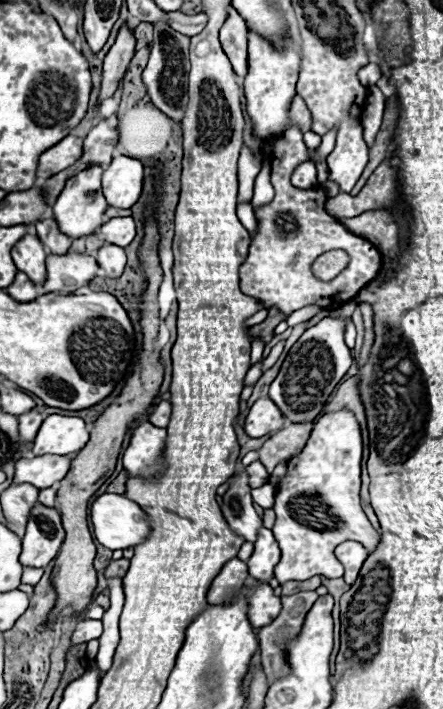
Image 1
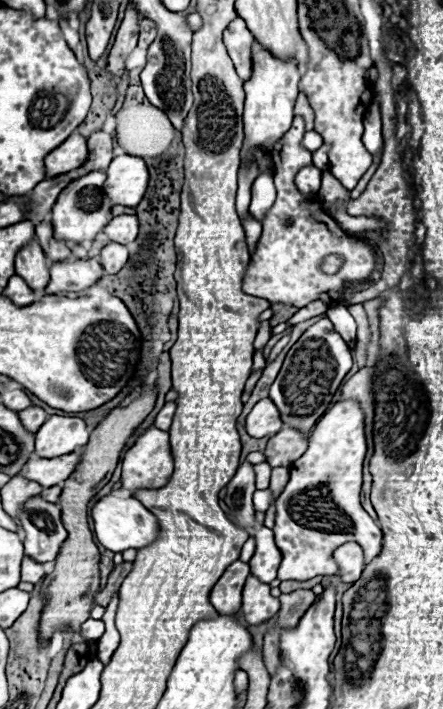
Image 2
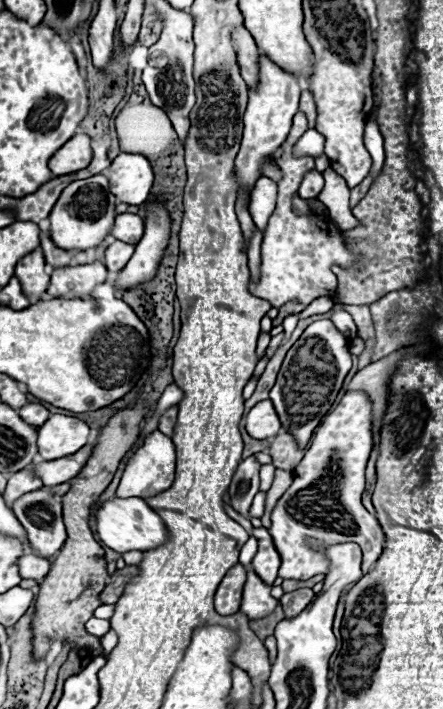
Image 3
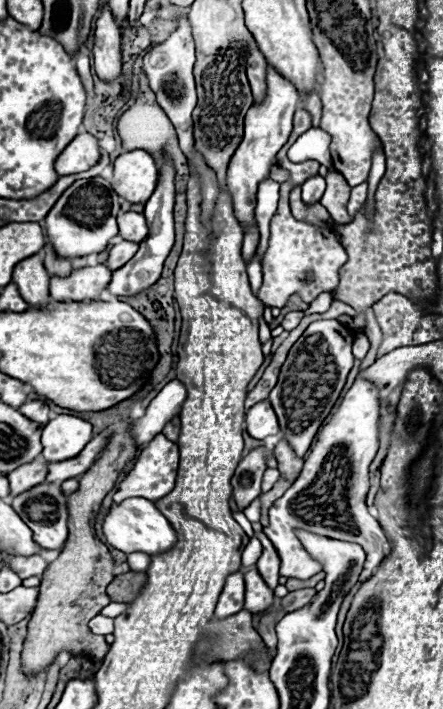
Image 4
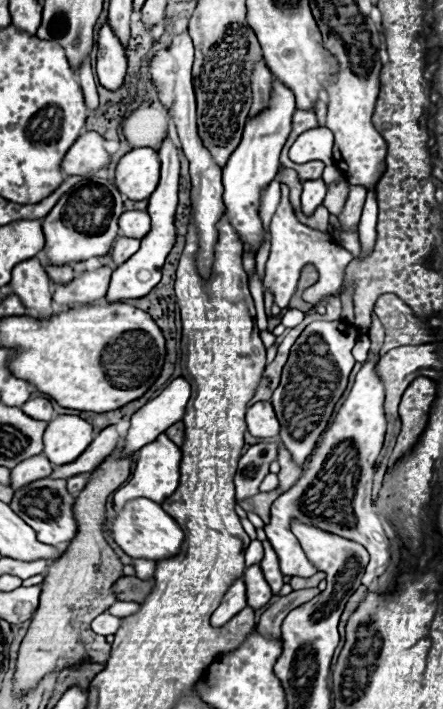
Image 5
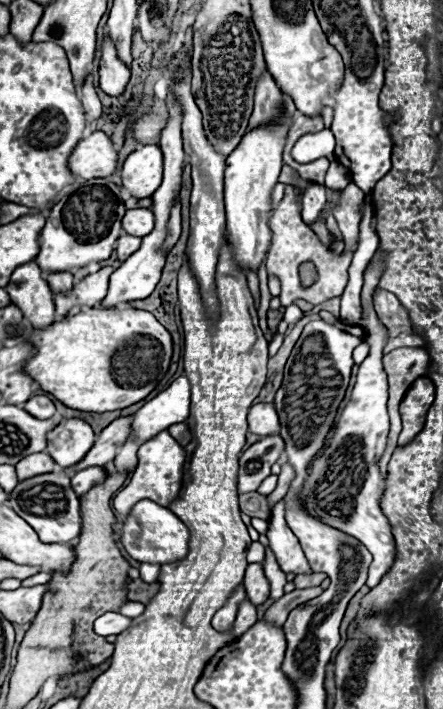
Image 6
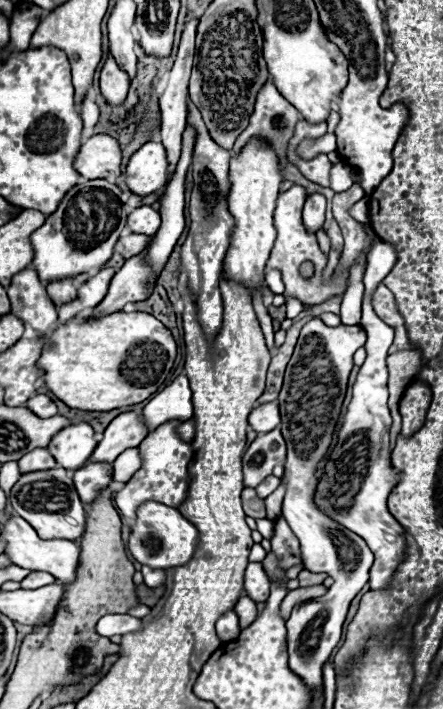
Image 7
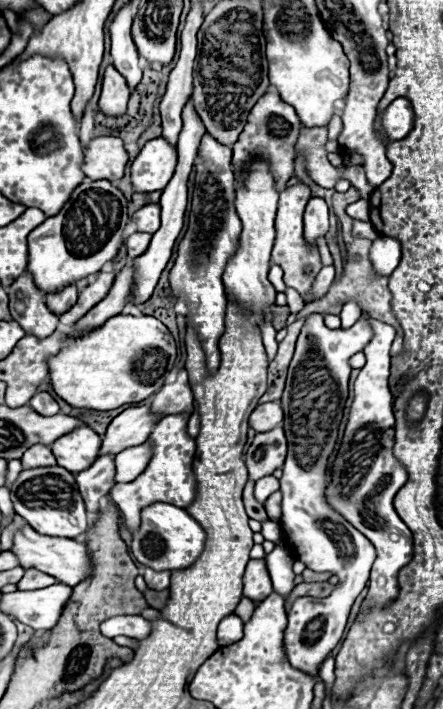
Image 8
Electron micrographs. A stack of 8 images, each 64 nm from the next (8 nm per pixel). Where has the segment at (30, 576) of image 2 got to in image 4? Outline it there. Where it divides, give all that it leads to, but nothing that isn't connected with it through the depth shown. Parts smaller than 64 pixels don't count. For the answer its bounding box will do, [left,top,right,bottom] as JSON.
[8,554,48,578]

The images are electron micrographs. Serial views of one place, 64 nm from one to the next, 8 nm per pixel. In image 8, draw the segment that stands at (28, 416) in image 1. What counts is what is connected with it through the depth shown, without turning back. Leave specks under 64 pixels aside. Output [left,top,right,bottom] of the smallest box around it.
[28,392,58,416]

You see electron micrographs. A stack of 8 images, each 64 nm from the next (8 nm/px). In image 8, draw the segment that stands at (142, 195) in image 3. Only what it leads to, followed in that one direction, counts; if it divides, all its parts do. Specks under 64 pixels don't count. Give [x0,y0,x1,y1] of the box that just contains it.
[130,138,176,192]

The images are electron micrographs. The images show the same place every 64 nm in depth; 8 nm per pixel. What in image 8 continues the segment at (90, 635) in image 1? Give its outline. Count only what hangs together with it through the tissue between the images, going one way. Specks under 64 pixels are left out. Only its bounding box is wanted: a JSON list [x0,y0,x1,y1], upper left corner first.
[100,616,150,638]

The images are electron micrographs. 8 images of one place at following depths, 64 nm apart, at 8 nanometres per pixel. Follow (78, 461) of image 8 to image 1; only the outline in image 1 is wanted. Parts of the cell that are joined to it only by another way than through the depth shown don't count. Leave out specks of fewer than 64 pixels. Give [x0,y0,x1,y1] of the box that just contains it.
[32,414,88,456]

